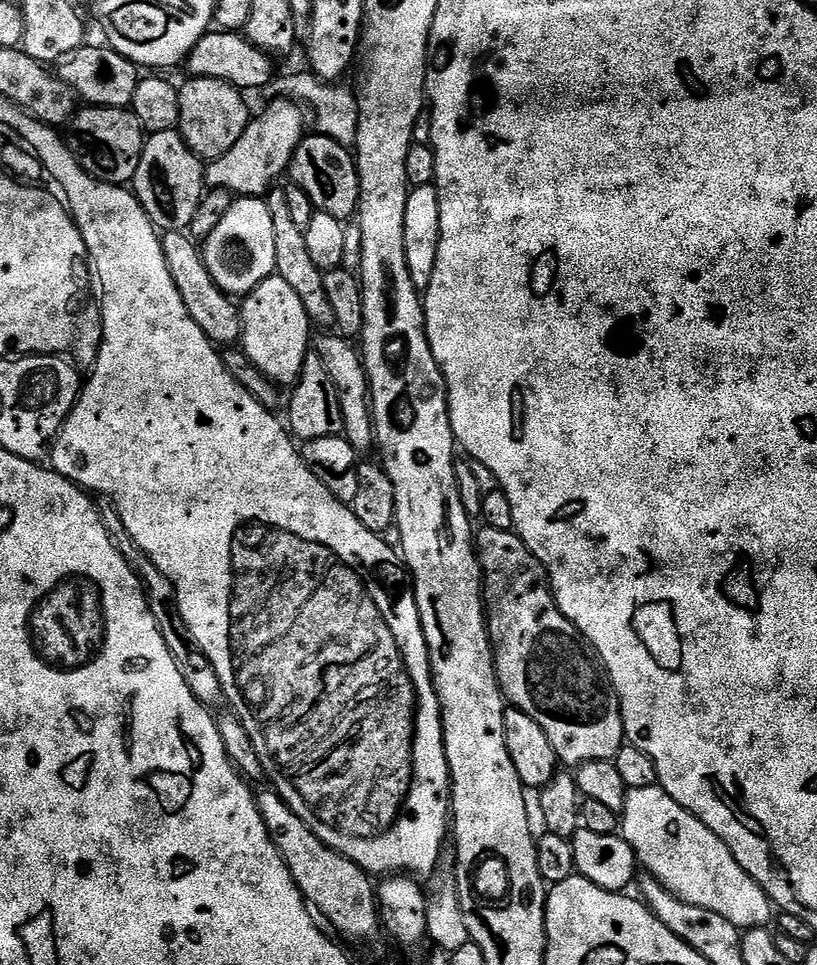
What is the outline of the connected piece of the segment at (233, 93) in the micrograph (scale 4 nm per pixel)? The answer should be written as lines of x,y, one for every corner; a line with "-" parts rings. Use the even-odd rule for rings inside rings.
203,78
189,79
189,84
185,88
179,89
180,93
180,122
178,131
183,136
197,156
205,161
211,162
219,158
222,154
226,154
226,150
230,150
230,146
234,146
234,142
238,142
238,138
242,138
242,134
246,130
250,119
250,111
244,105
241,89
232,87
224,80
206,80

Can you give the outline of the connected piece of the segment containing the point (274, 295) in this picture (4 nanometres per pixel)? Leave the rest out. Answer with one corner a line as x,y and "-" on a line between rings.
273,274
264,279
254,291
243,297
239,310
240,321
244,327
242,351
250,358
250,362
254,362
254,366
258,366
258,370
262,370
262,374
270,377
273,384
277,386
295,385
296,381
300,379
300,371
310,351
310,336
308,340
310,321
301,300
298,299
298,294
294,294
293,288
282,277

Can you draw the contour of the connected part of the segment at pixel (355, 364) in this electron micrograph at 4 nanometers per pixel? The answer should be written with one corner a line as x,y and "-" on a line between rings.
328,330
325,336
315,337
314,350
322,358
322,366
326,366
326,374
330,374
330,382
334,382
334,390
338,390
338,402
342,410
344,423
343,437
357,454
364,454
373,447
376,439
376,425
372,422
372,402
368,386
368,375
364,369
364,358
359,347
356,348
347,336

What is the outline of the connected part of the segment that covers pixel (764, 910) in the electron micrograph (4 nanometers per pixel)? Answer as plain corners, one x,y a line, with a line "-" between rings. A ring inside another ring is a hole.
629,788
622,813
622,835
634,850
643,871
662,882
662,886
682,898
682,902
690,902
690,906
702,906
702,910
714,910
714,914
722,914
726,922
741,930
763,928
769,923
767,920
771,918
772,912
774,916
772,901
762,886
758,886
758,882
754,882
754,878
750,878
750,874
738,866
726,842
722,842
722,838
718,838
718,834
707,828
693,812
678,806
678,802
674,802
674,798
670,798
670,794
666,794
663,788

